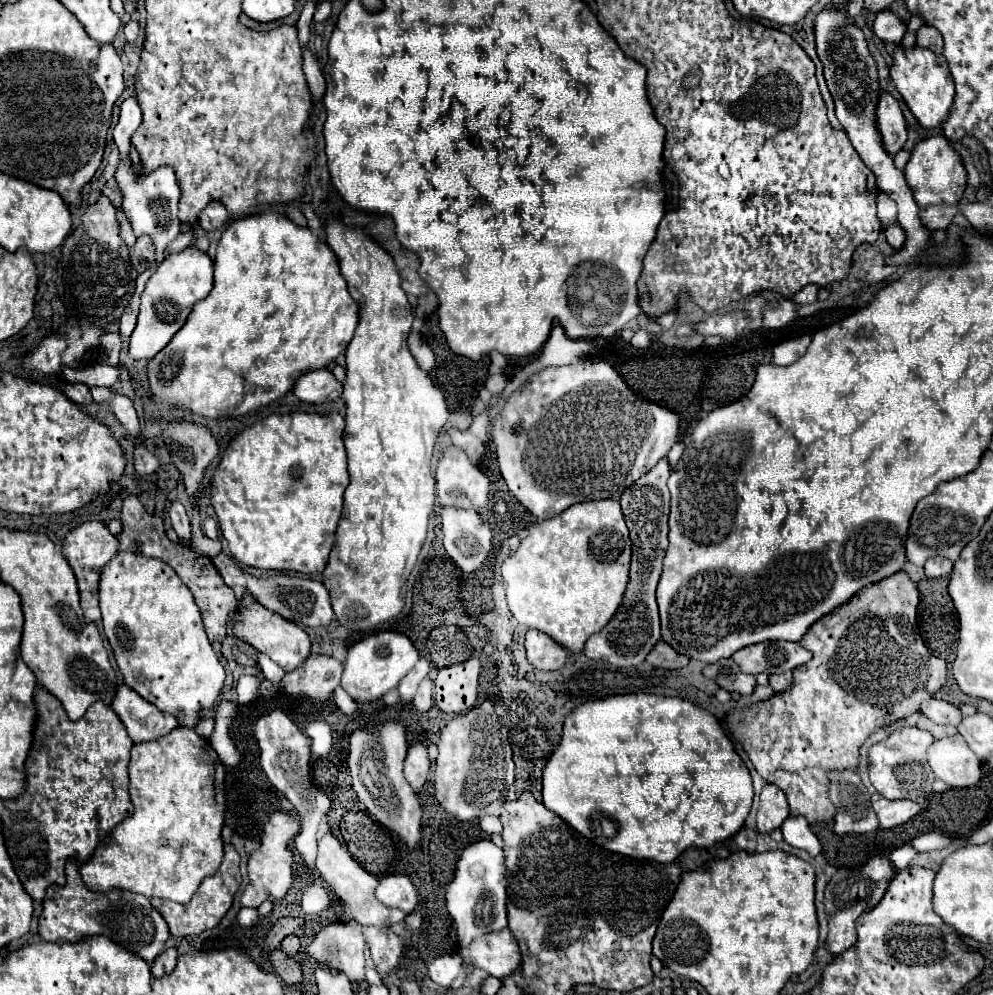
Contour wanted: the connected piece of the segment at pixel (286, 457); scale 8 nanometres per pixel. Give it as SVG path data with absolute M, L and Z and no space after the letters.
M316 412L270 414L258 424L238 432L226 446L210 478L210 502L218 516L222 536L238 562L262 570L300 572L310 576L326 568L328 554L336 542L336 526L348 486L344 426L346 422L338 412L328 416Z

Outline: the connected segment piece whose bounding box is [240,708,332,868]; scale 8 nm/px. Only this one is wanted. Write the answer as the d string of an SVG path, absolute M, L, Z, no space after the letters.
M280 708L258 716L252 724L242 726L240 732L253 736L260 744L260 766L266 772L272 786L286 796L286 800L294 806L300 822L300 832L294 836L294 846L304 858L304 864L314 868L314 860L318 856L318 824L328 814L332 802L326 792L316 788L312 782L312 762L310 762L310 740L300 732L300 728L288 718L288 714Z

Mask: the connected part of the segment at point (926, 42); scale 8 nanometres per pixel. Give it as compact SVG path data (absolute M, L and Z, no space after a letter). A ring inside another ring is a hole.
M924 24L924 26L918 30L918 46L924 46L924 48L932 50L934 54L942 54L942 46L944 46L942 34L940 34L936 28Z

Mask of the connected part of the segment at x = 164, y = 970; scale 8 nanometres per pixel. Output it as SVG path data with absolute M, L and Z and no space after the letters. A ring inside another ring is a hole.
M166 948L152 964L152 976L154 978L162 978L166 974L170 974L174 968L176 968L176 958L178 958L178 952L176 948Z

